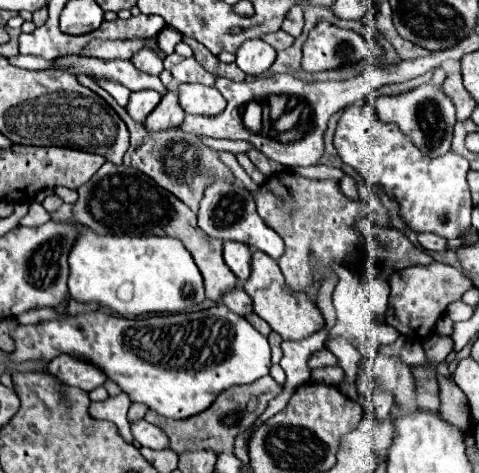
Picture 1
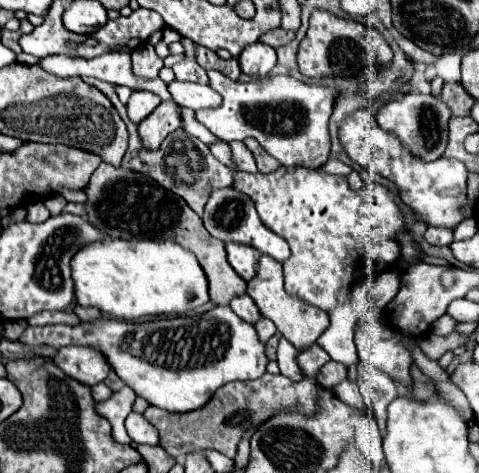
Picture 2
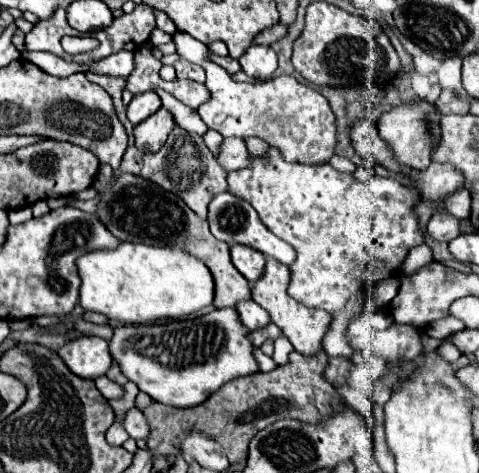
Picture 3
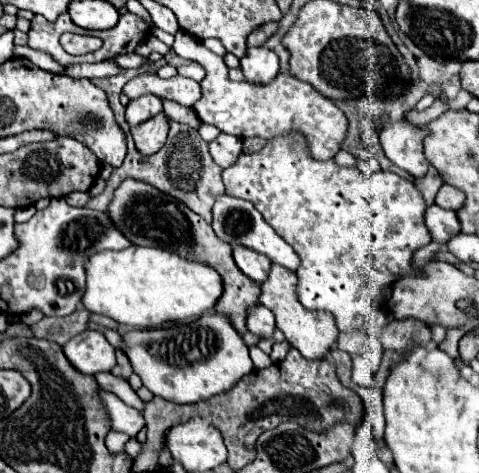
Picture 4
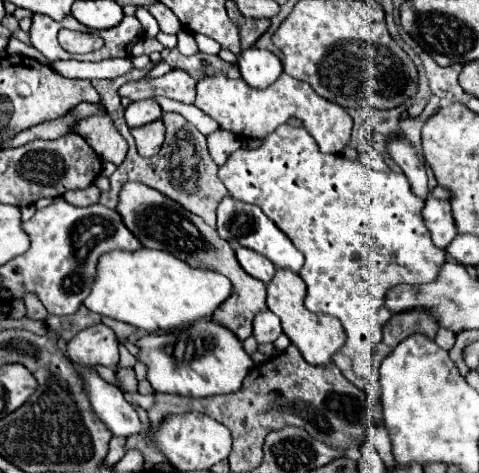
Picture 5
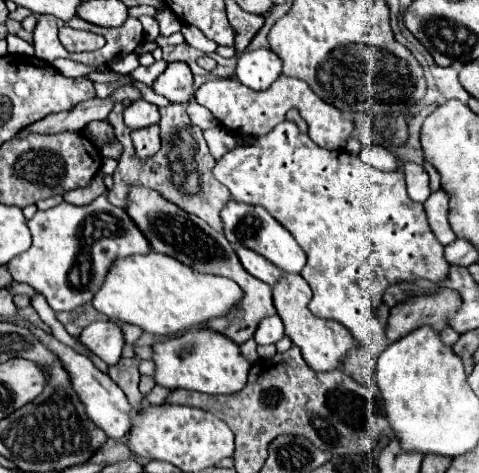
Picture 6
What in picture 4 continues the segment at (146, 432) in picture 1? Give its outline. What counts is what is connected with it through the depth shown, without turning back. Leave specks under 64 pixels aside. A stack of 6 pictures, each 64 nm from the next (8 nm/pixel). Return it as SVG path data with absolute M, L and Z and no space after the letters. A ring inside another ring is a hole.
M98 386L98 396L100 396L100 404L104 404L104 410L110 418L112 430L124 432L124 434L134 438L140 432L140 428L144 426L142 412L138 412L132 406L126 406L114 392L108 392L100 386Z

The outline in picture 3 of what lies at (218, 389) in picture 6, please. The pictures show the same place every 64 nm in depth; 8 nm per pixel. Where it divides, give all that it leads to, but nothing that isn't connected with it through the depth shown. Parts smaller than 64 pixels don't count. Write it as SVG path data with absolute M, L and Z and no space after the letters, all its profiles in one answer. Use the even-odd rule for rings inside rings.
M234 308L212 310L194 320L180 320L170 324L152 324L152 326L118 326L114 328L114 338L110 342L112 358L120 364L128 380L136 382L152 400L158 400L168 406L188 408L202 404L210 394L222 388L226 382L258 372L258 364L252 356L252 344L248 340L248 330L242 326Z

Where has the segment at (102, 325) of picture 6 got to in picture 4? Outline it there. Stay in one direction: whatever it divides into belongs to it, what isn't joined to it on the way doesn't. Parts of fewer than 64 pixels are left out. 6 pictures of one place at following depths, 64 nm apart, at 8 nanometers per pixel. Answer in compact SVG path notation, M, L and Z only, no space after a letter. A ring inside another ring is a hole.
M84 330L64 344L64 354L70 364L82 374L112 370L116 364L116 348L100 330Z

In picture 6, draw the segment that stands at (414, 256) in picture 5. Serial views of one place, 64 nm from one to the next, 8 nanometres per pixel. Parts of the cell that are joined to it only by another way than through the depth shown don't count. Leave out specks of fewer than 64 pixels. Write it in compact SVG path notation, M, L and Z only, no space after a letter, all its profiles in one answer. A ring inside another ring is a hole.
M284 120L272 132L260 136L258 142L226 152L212 172L216 180L232 192L236 202L266 208L296 238L308 256L300 274L314 294L310 302L312 314L340 322L354 338L374 338L384 332L378 322L378 308L390 284L398 280L412 282L416 278L442 282L444 276L448 276L450 264L444 260L444 246L434 238L424 206L408 198L402 168L382 172L346 150L320 148L308 134L302 134L292 120Z

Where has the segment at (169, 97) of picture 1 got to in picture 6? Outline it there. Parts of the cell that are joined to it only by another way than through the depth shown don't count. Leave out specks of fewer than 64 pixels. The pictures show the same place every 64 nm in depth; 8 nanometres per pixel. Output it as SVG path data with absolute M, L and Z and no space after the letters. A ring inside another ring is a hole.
M150 126L150 128L142 128L142 130L132 132L132 142L136 148L136 156L140 160L146 160L158 152L158 148L160 148L160 136L158 134L160 134L158 126Z

